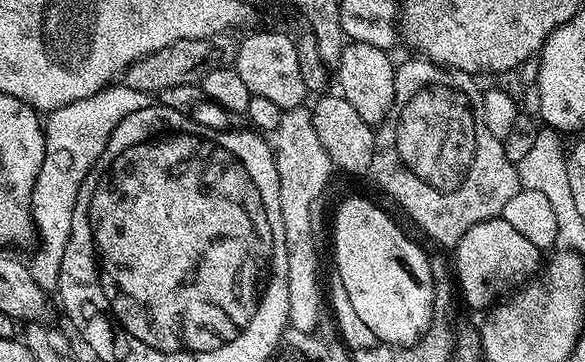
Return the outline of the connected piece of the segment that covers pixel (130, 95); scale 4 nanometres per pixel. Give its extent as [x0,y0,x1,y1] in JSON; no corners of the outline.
[30,85,149,292]

